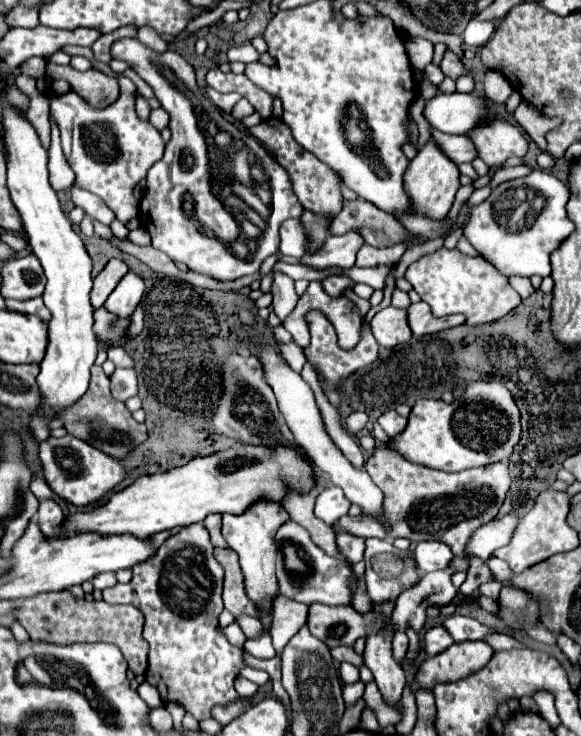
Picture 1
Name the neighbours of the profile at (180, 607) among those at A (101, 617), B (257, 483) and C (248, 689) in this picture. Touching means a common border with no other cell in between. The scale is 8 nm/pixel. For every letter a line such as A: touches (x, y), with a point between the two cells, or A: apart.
A: touches (142, 627)
B: touches (193, 523)
C: touches (235, 689)

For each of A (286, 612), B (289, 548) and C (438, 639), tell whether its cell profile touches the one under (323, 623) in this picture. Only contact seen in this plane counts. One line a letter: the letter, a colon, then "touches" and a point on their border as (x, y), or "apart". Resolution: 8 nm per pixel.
A: touches (306, 615)
B: touches (329, 604)
C: apart

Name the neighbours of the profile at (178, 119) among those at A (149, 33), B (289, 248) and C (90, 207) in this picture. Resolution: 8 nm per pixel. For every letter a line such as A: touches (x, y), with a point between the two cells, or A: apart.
A: touches (149, 46)
B: touches (279, 228)
C: apart

